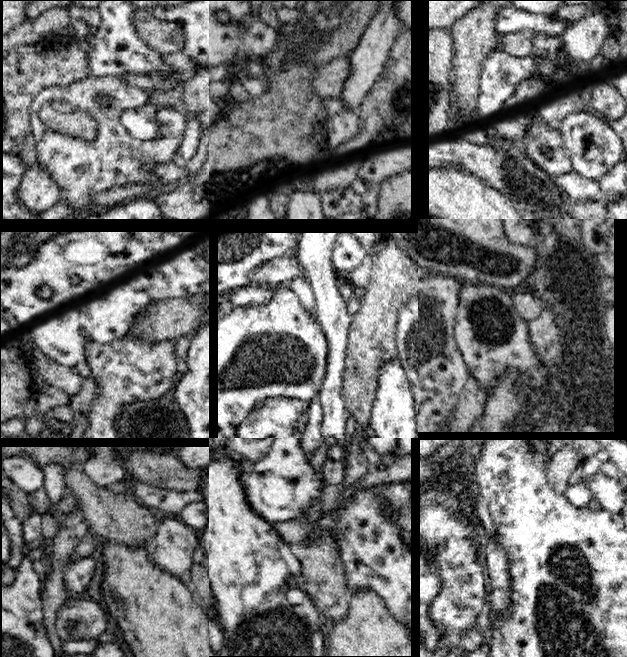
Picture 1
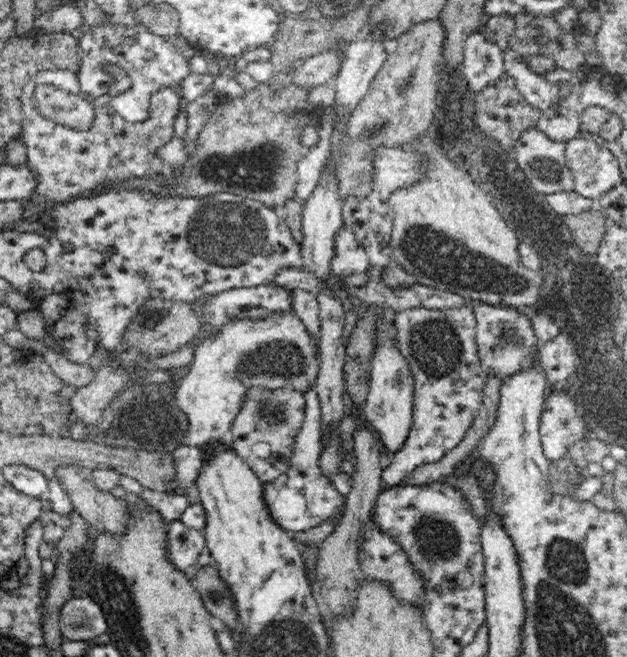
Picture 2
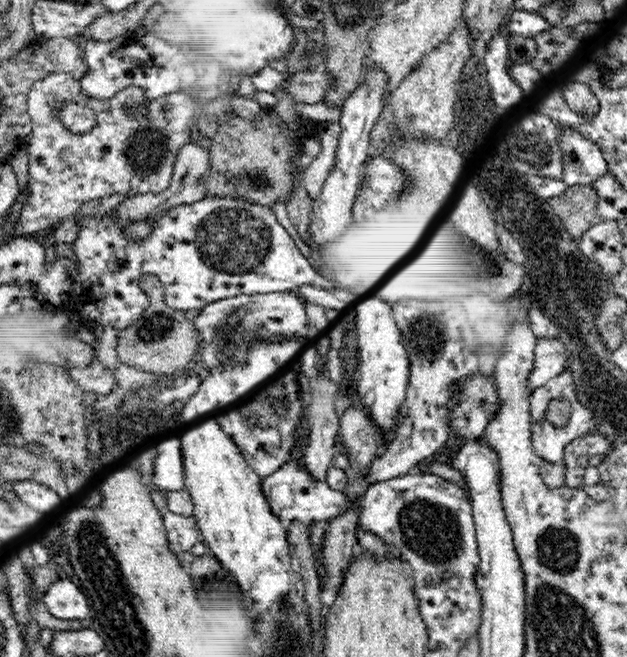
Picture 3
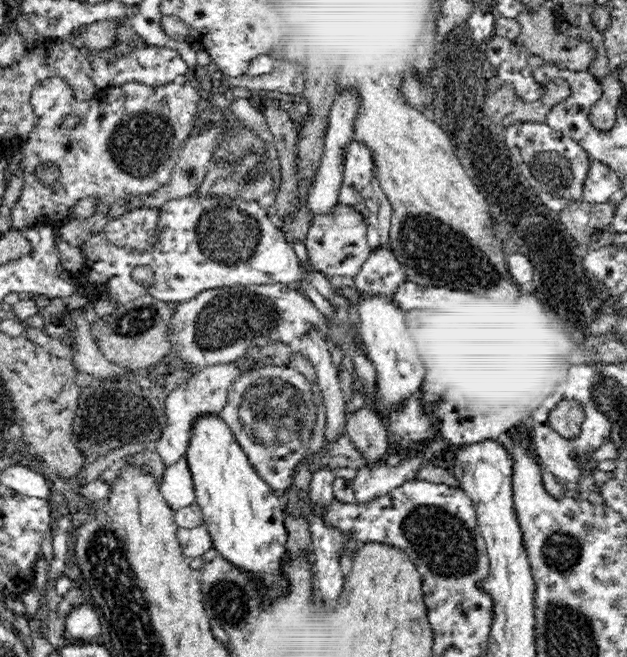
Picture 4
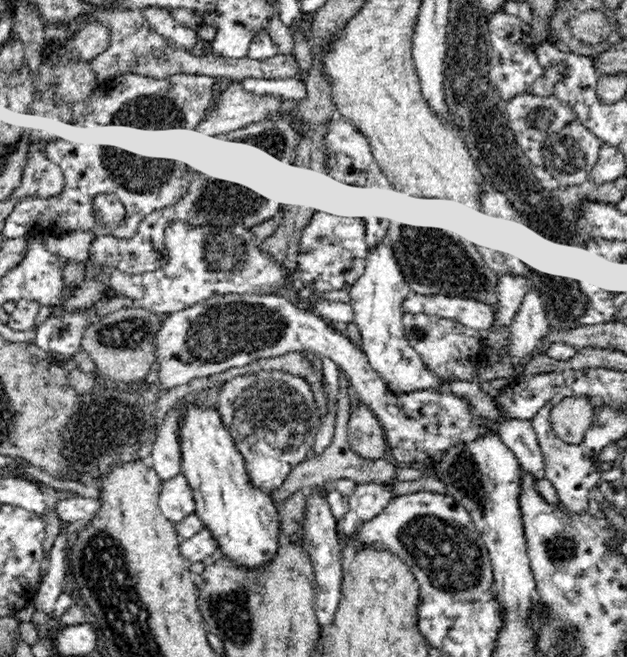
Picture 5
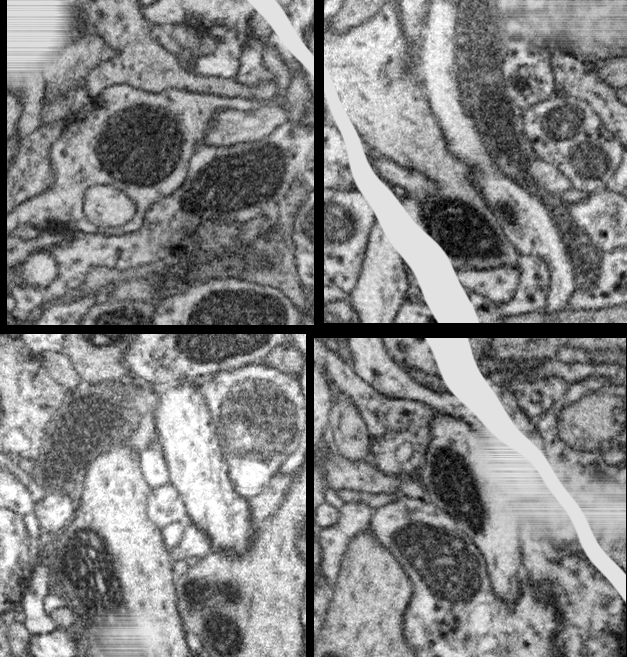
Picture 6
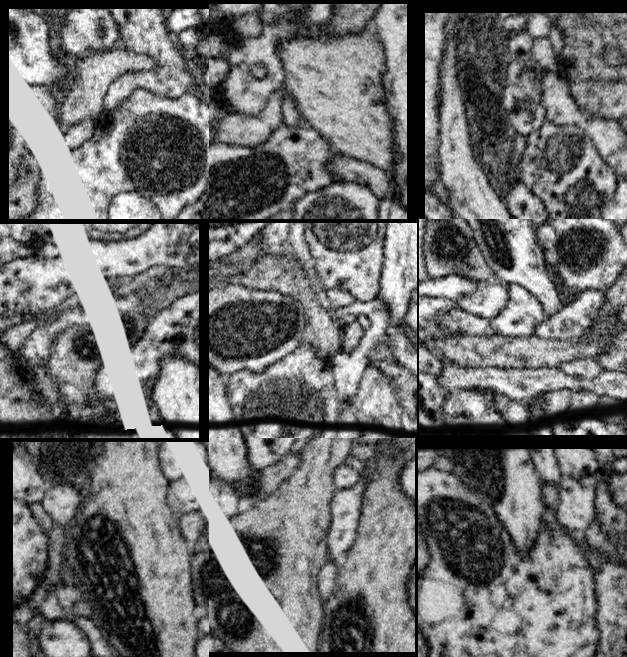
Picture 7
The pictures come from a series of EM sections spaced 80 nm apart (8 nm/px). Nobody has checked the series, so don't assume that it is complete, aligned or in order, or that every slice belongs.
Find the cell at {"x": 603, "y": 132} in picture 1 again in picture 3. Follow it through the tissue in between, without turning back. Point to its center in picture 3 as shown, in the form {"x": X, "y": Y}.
{"x": 584, "y": 161}

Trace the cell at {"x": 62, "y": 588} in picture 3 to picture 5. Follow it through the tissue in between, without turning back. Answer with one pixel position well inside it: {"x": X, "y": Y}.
{"x": 80, "y": 641}

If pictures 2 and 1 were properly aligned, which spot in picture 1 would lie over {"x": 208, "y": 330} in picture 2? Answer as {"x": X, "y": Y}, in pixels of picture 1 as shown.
{"x": 201, "y": 328}

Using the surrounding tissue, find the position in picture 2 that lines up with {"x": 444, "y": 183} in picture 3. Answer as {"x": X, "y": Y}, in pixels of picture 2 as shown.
{"x": 428, "y": 164}

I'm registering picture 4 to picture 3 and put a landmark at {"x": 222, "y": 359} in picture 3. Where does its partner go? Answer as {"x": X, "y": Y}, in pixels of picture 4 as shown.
{"x": 212, "y": 348}

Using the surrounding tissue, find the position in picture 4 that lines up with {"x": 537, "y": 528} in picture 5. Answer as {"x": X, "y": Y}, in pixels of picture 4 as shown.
{"x": 538, "y": 526}

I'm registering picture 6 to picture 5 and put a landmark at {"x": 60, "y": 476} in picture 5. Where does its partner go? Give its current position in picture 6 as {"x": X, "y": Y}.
{"x": 49, "y": 473}

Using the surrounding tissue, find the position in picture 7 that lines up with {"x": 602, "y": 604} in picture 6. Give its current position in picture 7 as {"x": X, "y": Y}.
{"x": 622, "y": 583}

